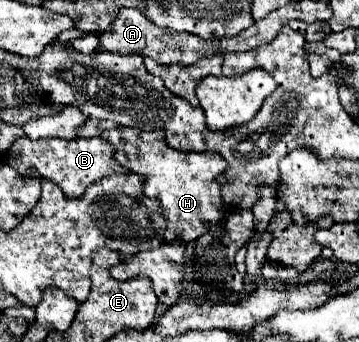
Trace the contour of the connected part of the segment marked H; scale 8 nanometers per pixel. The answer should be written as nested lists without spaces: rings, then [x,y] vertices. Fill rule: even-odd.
[[[115,127],[101,133],[101,137],[115,147],[113,159],[143,177],[143,193],[159,201],[161,213],[167,219],[163,237],[167,241],[195,241],[207,227],[203,223],[217,223],[223,217],[223,199],[219,195],[217,175],[225,171],[225,159],[219,153],[185,153],[165,145],[165,131],[143,131],[135,127]]]

